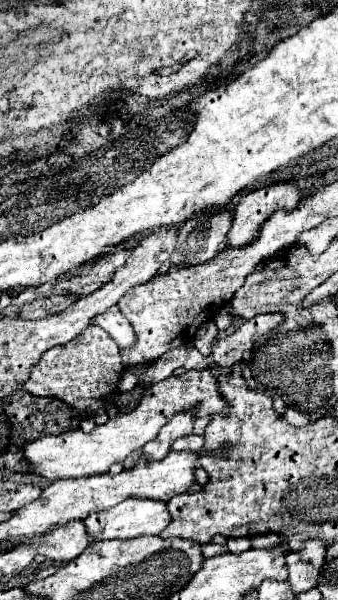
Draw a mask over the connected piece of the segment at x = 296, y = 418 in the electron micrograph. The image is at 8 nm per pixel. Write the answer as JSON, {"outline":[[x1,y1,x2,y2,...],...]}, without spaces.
{"outline":[[290,407,286,409,284,417,286,417,286,421,288,421,290,425,294,425,294,427,302,427,302,425,308,423,308,417,306,417,304,413,300,413,300,411,296,411,296,409,290,409]]}

